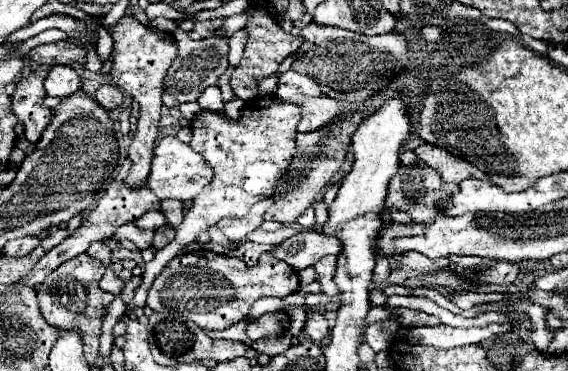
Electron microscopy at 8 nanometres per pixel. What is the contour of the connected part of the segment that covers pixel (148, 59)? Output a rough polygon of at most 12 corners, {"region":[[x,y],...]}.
{"region":[[124,16],[108,28],[112,78],[140,106],[126,184],[146,182],[170,32]]}

